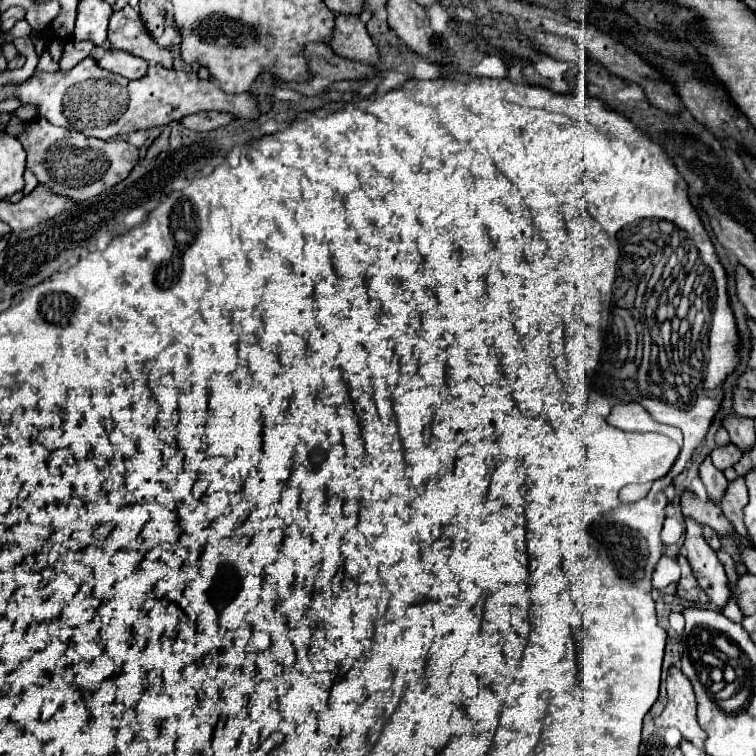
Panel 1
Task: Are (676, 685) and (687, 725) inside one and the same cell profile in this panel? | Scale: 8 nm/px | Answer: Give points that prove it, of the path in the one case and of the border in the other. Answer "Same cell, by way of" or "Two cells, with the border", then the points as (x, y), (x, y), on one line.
Same cell, by way of (683, 706)

